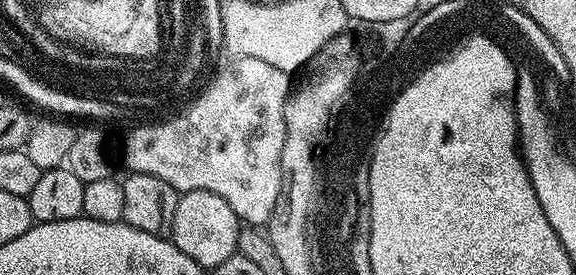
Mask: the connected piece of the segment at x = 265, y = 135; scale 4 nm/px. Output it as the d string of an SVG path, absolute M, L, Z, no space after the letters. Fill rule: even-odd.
M238 56L229 59L229 64L209 82L204 93L199 94L196 108L187 112L183 119L164 126L160 122L136 128L124 144L124 160L129 173L154 174L162 182L170 182L177 192L206 190L226 198L230 210L248 226L264 226L271 221L272 211L282 198L286 188L286 173L283 168L281 133L284 111L290 95L289 73L270 66L258 58Z

